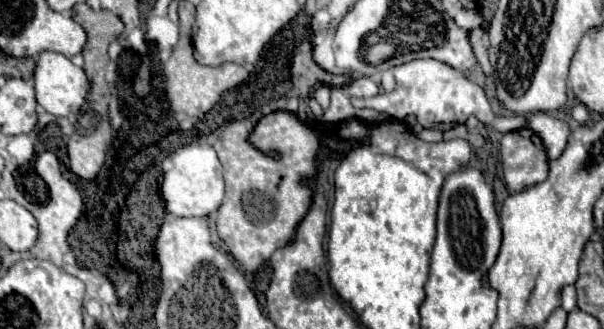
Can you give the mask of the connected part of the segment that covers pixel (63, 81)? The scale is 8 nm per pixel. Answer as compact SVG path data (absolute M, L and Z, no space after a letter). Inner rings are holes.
M82 50L81 53L77 53L73 57L65 57L61 53L53 53L53 51L43 51L39 55L39 59L37 59L35 77L33 77L35 79L37 103L45 111L49 111L51 115L55 115L55 117L67 117L69 113L77 113L81 109L81 105L85 103L87 89L89 89L89 81L87 81L85 73L83 73L84 58ZM73 64L78 67L75 67Z

